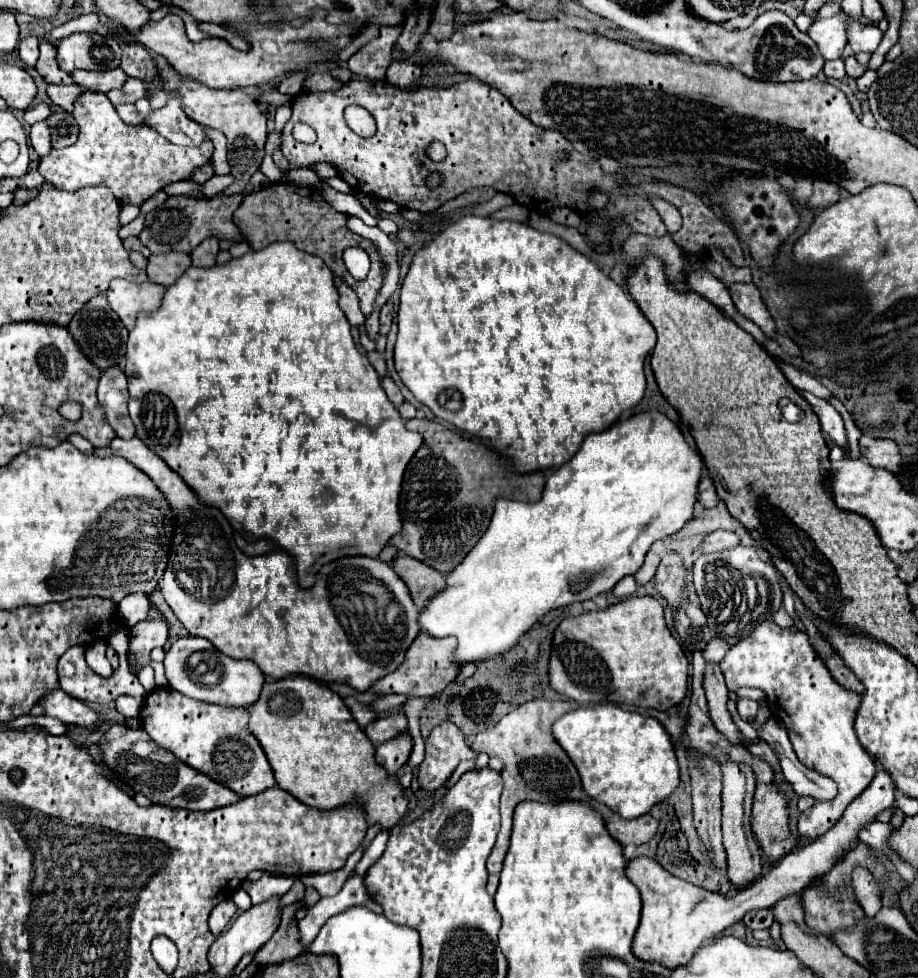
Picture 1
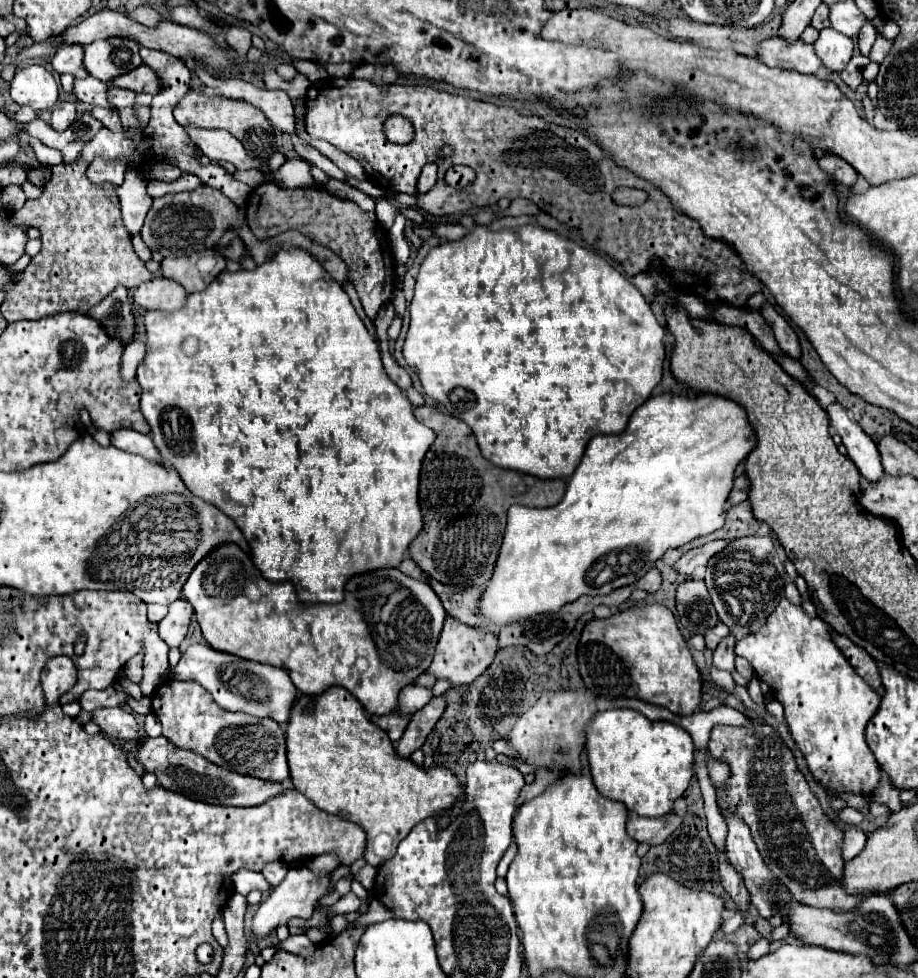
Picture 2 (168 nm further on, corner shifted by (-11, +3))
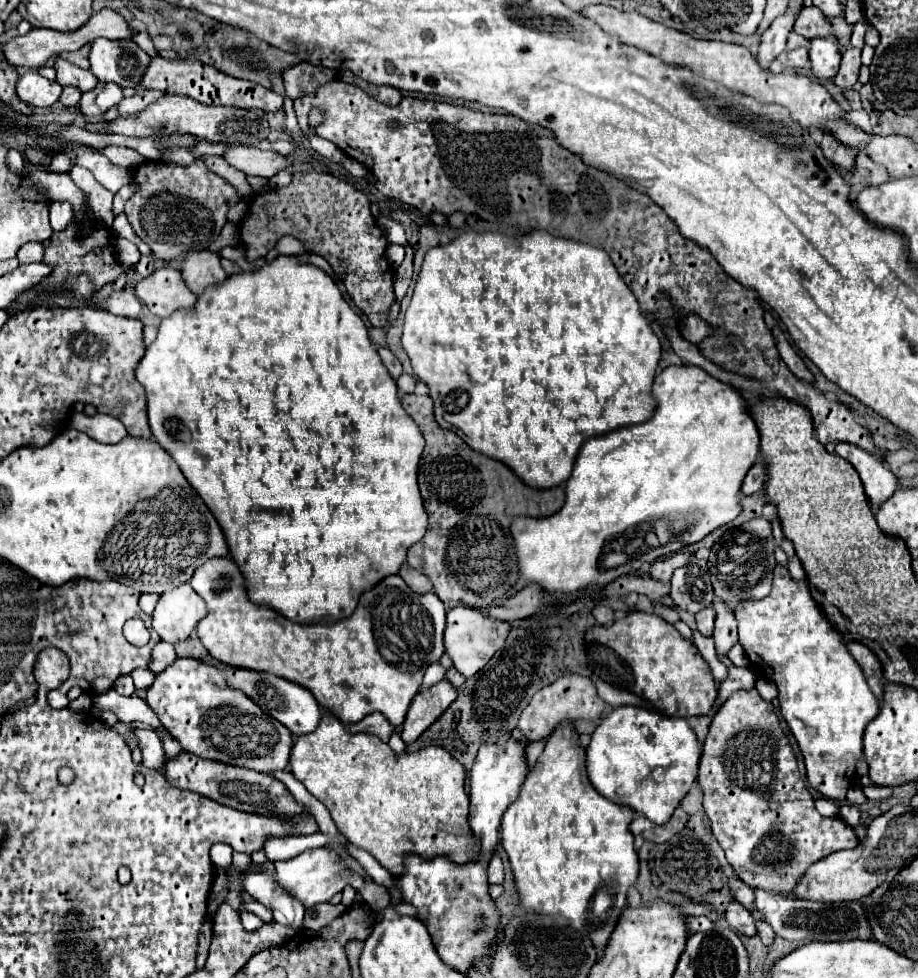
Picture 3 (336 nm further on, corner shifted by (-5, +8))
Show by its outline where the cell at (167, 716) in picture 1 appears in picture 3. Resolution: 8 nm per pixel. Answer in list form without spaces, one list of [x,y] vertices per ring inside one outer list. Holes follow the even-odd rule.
[[[177,658],[149,686],[147,704],[185,752],[255,772],[285,770],[289,764],[293,734],[245,694],[227,688],[223,672],[215,666]]]

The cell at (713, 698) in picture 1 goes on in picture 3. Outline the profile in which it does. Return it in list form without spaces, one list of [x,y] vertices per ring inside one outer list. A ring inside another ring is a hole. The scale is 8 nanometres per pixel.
[[[715,600],[715,630],[713,630],[713,640],[715,640],[715,650],[717,654],[725,656],[735,644],[737,644],[737,622],[731,610],[727,610],[719,600]]]

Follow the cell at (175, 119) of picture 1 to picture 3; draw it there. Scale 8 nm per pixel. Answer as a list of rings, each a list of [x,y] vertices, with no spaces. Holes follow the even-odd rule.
[[[241,144],[227,146],[223,158],[237,170],[249,176],[263,176],[263,178],[271,178],[287,166],[287,160],[277,152],[265,152],[255,146],[241,146]]]

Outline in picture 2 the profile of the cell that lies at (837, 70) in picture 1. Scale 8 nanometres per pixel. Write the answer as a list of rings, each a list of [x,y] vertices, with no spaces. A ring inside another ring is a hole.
[[[855,53],[853,59],[847,63],[847,67],[841,71],[841,79],[849,85],[849,89],[857,89],[863,83],[863,69],[869,65],[869,57]]]

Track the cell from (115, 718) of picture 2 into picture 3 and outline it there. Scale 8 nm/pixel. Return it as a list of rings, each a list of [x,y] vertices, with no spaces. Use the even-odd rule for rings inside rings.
[[[135,728],[133,734],[137,736],[137,744],[143,754],[143,766],[155,768],[155,770],[163,768],[165,752],[163,752],[159,736],[153,730],[145,730],[145,728]]]

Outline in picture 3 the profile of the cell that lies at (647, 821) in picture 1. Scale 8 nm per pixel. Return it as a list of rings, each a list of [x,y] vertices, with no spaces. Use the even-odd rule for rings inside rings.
[[[677,808],[675,812],[673,812],[673,816],[671,816],[671,820],[669,822],[665,822],[665,824],[653,824],[651,820],[647,820],[645,816],[637,816],[631,824],[629,824],[629,832],[633,834],[633,836],[641,836],[641,838],[645,838],[645,840],[651,840],[651,842],[667,842],[669,838],[673,838],[679,830],[683,830],[683,826],[687,824],[687,814],[681,810],[681,808]]]

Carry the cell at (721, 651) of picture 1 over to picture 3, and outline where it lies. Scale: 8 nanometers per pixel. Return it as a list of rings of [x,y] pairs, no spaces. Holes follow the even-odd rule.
[[[713,608],[701,610],[699,614],[695,614],[695,618],[697,618],[697,630],[703,636],[711,636],[713,634],[713,622],[715,622],[715,610]]]

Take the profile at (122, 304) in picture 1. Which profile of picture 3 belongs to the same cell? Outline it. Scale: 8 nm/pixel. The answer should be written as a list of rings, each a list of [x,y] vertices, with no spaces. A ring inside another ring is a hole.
[[[159,268],[135,286],[135,296],[159,318],[173,314],[177,308],[195,304],[195,294],[187,290],[177,268]]]

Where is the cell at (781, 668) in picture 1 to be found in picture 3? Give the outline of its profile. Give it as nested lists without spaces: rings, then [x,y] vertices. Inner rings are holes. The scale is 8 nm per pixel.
[[[783,566],[775,568],[771,594],[763,600],[739,606],[739,610],[735,610],[735,618],[739,622],[739,644],[743,646],[753,670],[757,674],[765,674],[779,688],[781,714],[801,748],[811,788],[823,798],[845,804],[845,794],[857,778],[857,762],[865,758],[863,730],[871,718],[879,714],[879,702],[869,690],[859,664],[847,654],[843,638],[835,634],[831,624],[821,616],[819,606],[815,606],[815,600],[807,590],[807,582],[793,582]]]

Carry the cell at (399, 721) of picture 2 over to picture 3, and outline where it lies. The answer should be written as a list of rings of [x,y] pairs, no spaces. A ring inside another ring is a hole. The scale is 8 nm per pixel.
[[[373,712],[357,724],[349,724],[349,730],[351,732],[371,732],[371,734],[379,736],[383,742],[387,742],[391,738],[391,734],[395,732],[395,728],[389,724],[389,720],[381,712]]]

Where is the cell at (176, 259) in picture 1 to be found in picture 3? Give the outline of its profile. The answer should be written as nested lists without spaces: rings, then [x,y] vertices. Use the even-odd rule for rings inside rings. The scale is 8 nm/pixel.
[[[209,250],[209,256],[201,256],[201,254],[189,254],[179,268],[183,280],[187,282],[187,288],[193,294],[201,294],[205,290],[205,286],[209,284],[217,284],[221,280],[227,278],[225,270],[219,264],[219,254]]]

